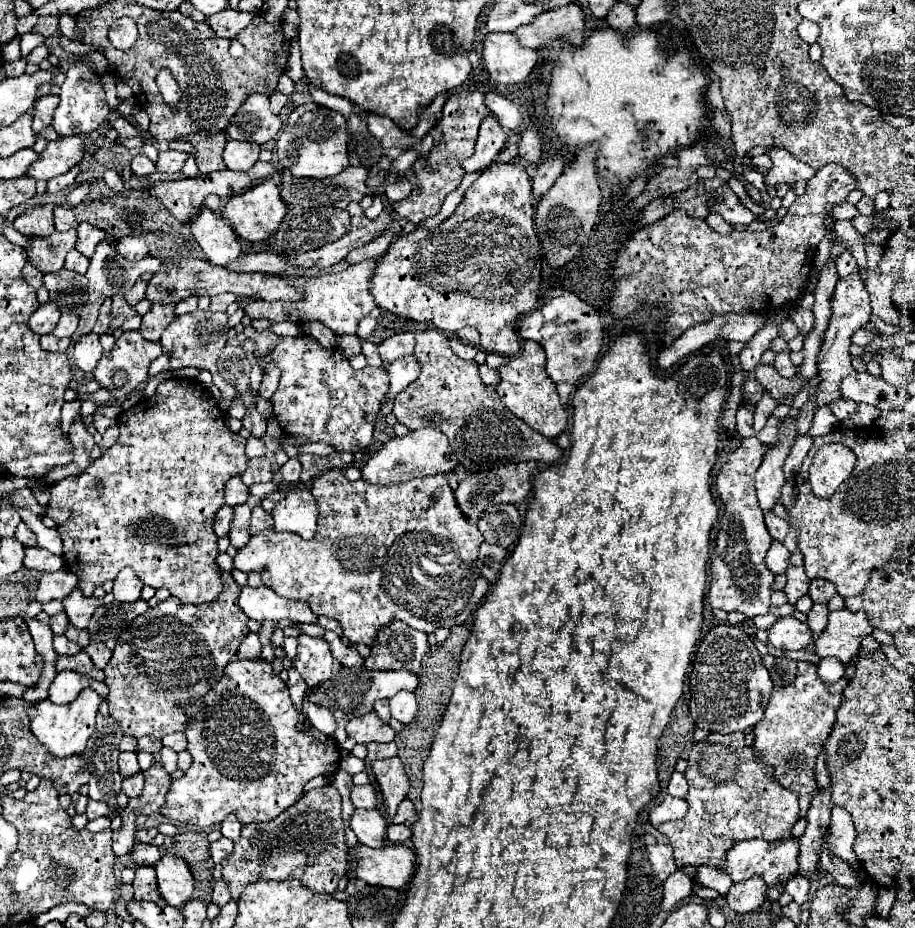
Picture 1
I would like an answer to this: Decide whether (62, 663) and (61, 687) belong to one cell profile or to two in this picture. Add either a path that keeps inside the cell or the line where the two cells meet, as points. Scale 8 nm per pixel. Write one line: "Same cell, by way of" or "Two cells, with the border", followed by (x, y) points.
Two cells, with the border (57, 673), (71, 670), (72, 672), (94, 678), (98, 682), (105, 682)

